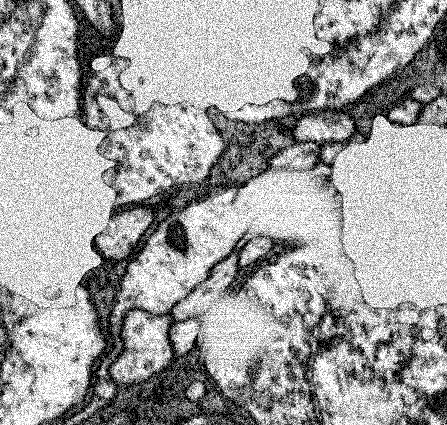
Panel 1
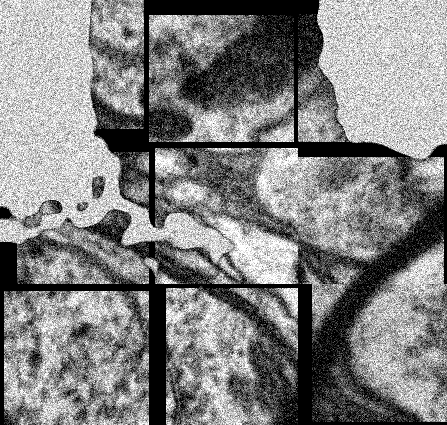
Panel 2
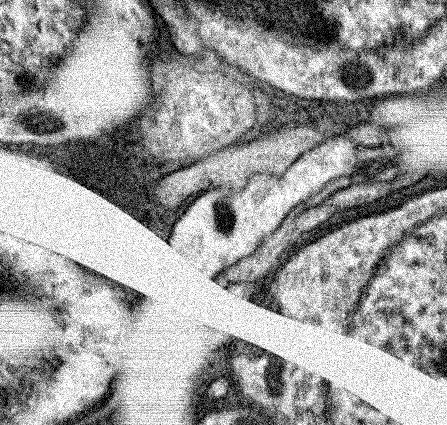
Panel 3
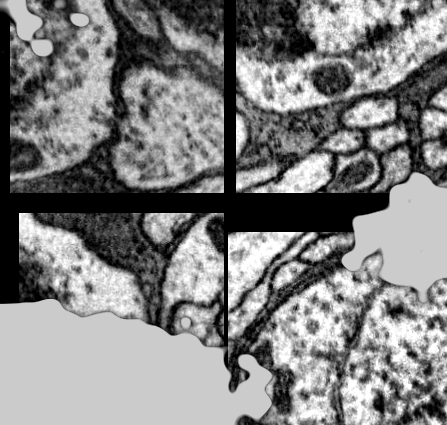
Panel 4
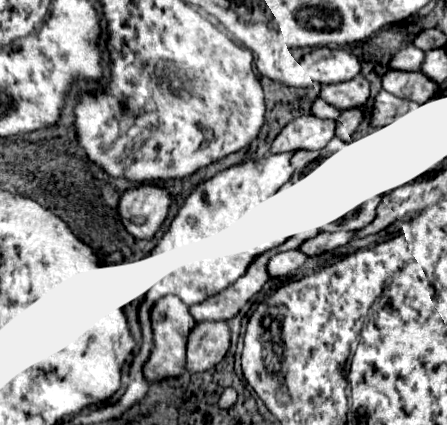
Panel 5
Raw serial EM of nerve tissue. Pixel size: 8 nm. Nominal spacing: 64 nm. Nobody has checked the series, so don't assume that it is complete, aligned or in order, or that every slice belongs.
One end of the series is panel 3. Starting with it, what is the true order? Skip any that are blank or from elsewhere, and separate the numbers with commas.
3, 4, 1, 2, 5

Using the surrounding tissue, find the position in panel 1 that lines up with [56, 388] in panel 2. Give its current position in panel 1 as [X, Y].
[422, 352]

